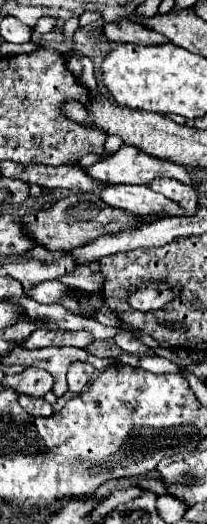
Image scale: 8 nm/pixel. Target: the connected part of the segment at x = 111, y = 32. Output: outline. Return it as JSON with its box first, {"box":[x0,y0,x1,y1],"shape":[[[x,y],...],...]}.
{"box":[104,19,170,45],"shape":[[[126,19],[106,23],[104,35],[110,41],[116,41],[116,43],[134,43],[134,45],[164,45],[164,43],[170,43],[170,39],[154,33],[152,29],[142,29],[140,25],[134,25],[132,21],[126,21]]]}

